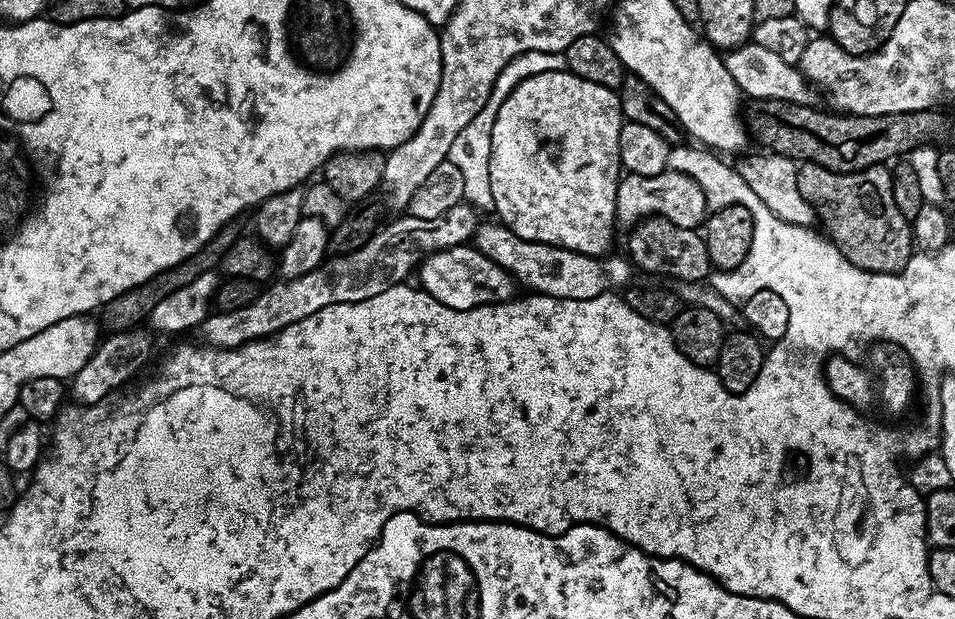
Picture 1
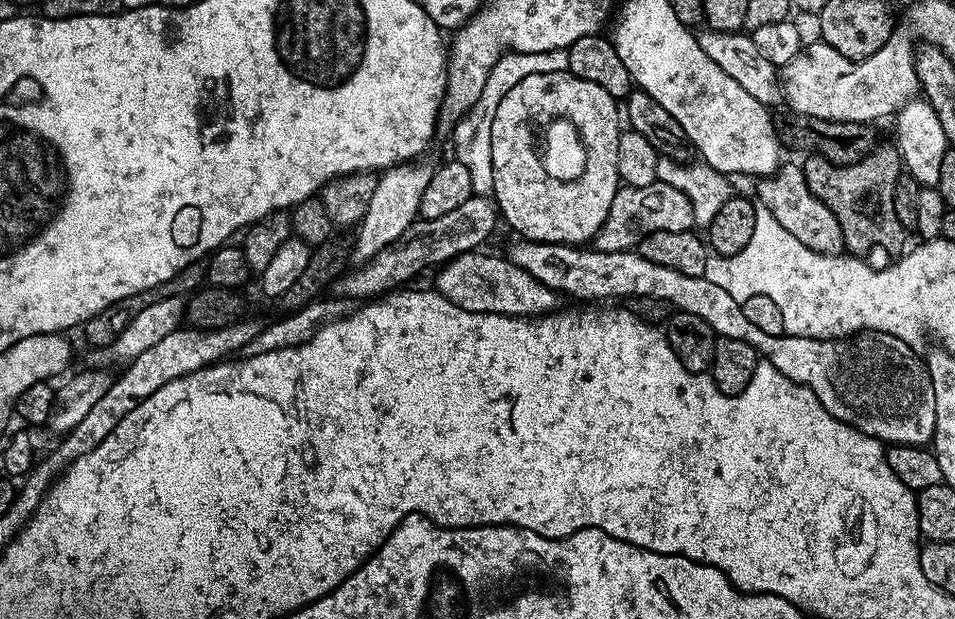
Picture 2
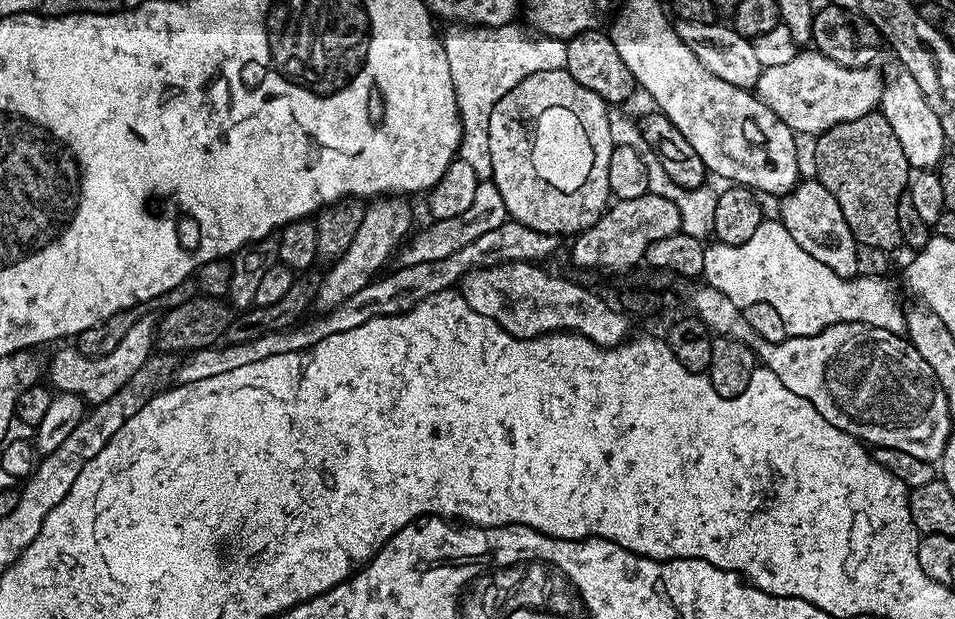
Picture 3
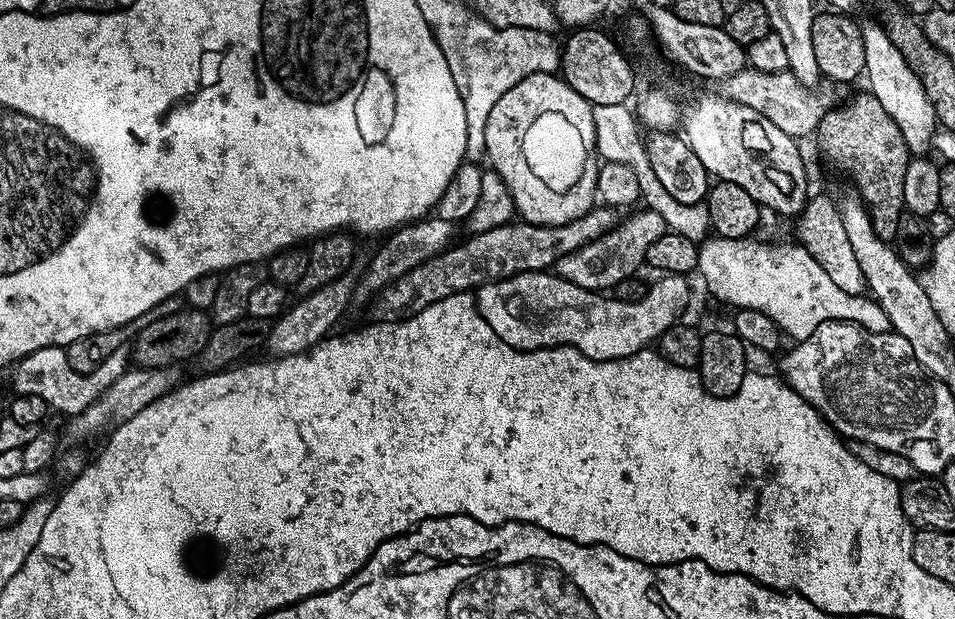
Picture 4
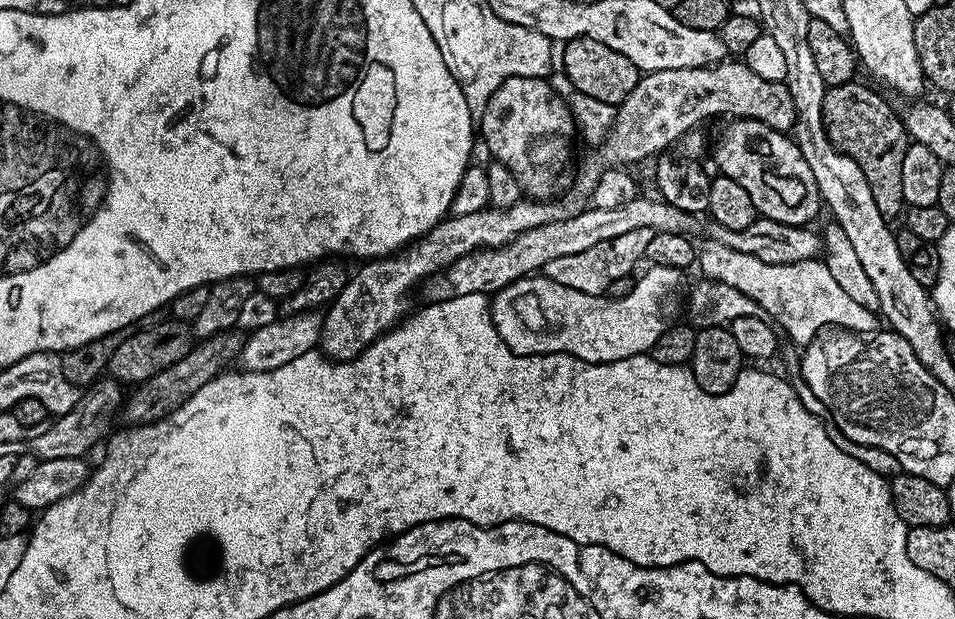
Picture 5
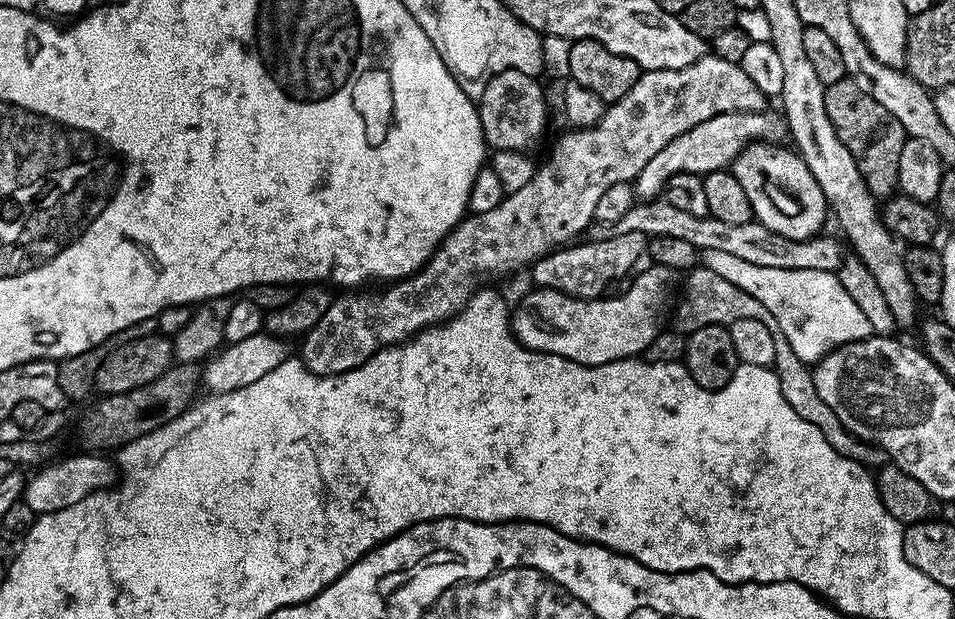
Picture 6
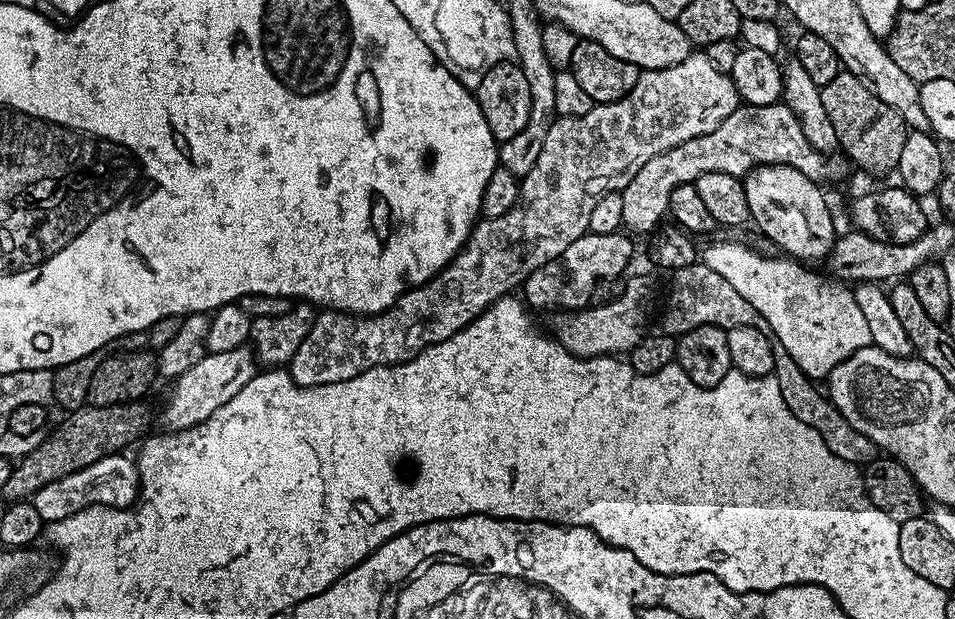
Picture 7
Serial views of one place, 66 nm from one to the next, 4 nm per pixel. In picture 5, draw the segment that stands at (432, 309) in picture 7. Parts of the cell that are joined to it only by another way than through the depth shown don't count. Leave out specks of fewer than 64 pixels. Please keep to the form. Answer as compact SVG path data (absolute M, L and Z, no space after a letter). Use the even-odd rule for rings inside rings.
M728 58L718 64L706 68L683 68L682 70L658 70L641 75L638 86L630 90L628 97L623 100L616 109L616 121L599 145L596 160L588 160L580 177L576 180L576 188L584 195L591 197L596 183L606 166L632 166L647 156L656 158L665 150L677 143L681 136L693 131L703 120L711 116L728 116L727 118L739 118L741 120L757 120L761 126L773 128L776 132L785 134L793 131L796 123L796 111L792 95L788 93L788 85L783 82L766 82L766 78L758 78L754 70L750 70L747 64ZM521 198L517 204L506 209L491 207L489 210L478 214L462 214L461 216L449 215L436 223L426 235L419 236L408 245L407 249L399 254L385 256L361 263L357 272L353 271L348 277L346 286L332 299L332 303L327 305L323 313L324 325L320 331L319 351L333 362L341 360L353 360L355 356L360 356L369 348L379 336L397 327L405 319L404 295L408 291L415 289L420 281L427 276L432 276L436 272L441 272L448 268L458 258L476 251L478 248L497 248L508 240L513 240L518 234L526 230L534 230L534 226L548 224L557 215L556 208L552 202L537 202L532 198Z

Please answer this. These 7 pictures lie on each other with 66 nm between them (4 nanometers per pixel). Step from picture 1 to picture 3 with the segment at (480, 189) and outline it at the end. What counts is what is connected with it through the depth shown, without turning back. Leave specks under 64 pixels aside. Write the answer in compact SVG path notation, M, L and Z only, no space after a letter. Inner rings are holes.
M452 26L442 36L456 91L456 105L460 111L458 156L473 168L480 181L487 180L492 175L490 114L494 114L494 106L510 90L514 90L522 78L542 70L566 69L565 41L551 38L528 40L527 34L516 27Z

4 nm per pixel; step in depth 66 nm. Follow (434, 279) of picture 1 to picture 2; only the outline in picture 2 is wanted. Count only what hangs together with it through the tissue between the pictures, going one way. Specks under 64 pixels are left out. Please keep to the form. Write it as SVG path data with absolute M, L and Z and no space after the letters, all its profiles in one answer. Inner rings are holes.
M483 251L467 252L448 261L440 269L435 289L448 301L454 302L457 309L470 313L500 313L503 316L523 316L535 318L547 315L556 307L557 293L536 278L514 266L507 257L482 254Z

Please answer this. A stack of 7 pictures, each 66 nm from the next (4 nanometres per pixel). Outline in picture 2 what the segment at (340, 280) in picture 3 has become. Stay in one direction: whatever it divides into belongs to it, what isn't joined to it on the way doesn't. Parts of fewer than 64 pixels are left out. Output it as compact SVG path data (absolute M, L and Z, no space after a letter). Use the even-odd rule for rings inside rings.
M424 162L397 164L395 168L387 169L377 179L374 194L370 198L370 206L354 232L356 244L354 240L350 248L351 259L356 260L357 265L367 264L370 258L374 258L374 254L390 246L390 242L397 240L419 217L422 194L426 191L434 171L433 165L420 163Z

